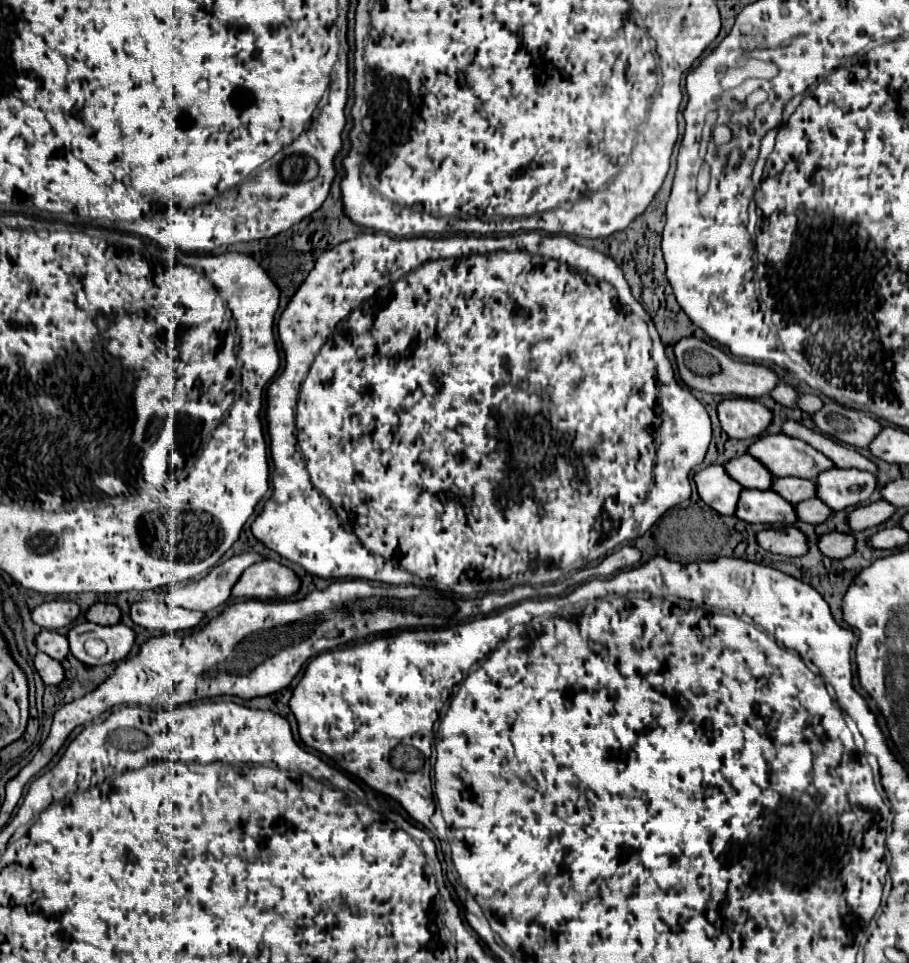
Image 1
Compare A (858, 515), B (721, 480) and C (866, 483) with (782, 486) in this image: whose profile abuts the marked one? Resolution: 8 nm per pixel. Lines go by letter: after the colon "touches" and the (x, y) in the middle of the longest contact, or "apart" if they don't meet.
A: apart
B: apart
C: touches (816, 487)

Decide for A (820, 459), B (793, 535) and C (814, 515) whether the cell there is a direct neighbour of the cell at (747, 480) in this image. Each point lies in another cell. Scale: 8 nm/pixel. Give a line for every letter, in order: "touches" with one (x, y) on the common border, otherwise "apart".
A: touches (762, 463)
B: apart
C: apart

